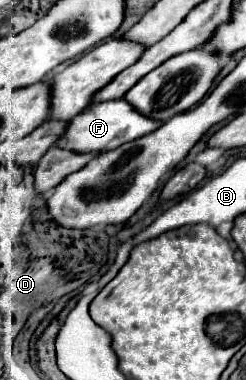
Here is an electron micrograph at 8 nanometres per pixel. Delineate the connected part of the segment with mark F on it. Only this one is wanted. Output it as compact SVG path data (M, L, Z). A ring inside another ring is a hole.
M119 98L115 102L99 102L99 104L89 104L83 112L79 112L67 132L63 134L63 138L55 144L55 146L61 146L61 148L69 148L69 150L75 150L75 152L93 152L93 150L113 150L125 142L131 142L135 138L141 138L141 136L147 136L151 134L153 130L157 130L163 122L159 120L153 120L153 118L147 118L143 114L139 114L133 106L129 106L127 100Z

